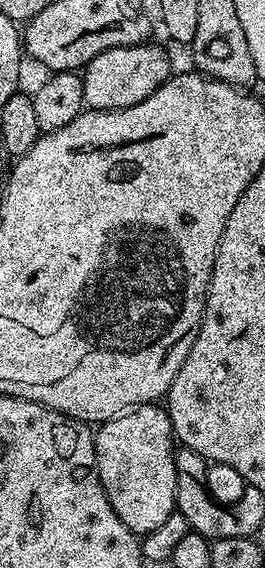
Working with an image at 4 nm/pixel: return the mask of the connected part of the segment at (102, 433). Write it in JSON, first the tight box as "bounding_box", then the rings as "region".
{"bounding_box":[95,403,176,532],"region":[[[159,403],[142,404],[95,429],[96,469],[110,506],[131,532],[158,530],[176,506],[176,454],[172,423]]]}

